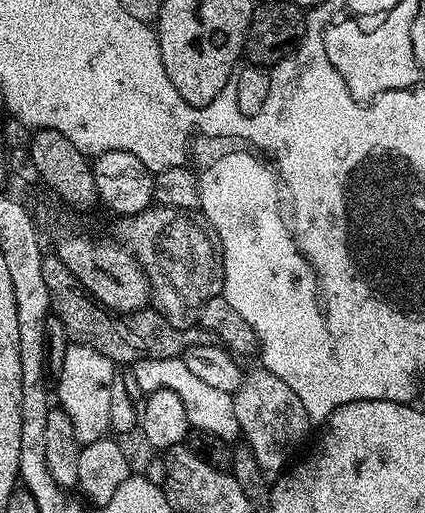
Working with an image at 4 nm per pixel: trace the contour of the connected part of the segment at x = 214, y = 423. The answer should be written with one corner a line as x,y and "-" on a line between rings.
180,357
142,359
131,366
130,372
136,376
136,385
141,389
141,394
147,395
159,389
174,391
174,395
182,399
182,407
186,409
186,419
193,430
201,429
204,433
213,433
224,441
237,440
240,428
238,415
234,415
233,394
217,391
216,388
200,382

